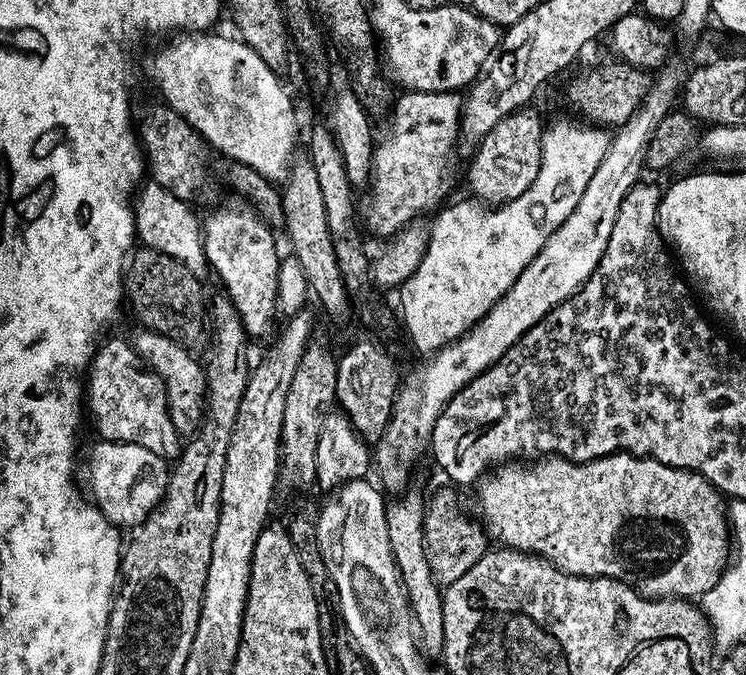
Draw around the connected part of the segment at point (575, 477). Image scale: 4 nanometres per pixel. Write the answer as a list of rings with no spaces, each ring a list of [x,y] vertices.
[[[621,451],[585,464],[555,454],[535,463],[505,462],[495,472],[496,476],[488,474],[479,481],[480,493],[476,496],[489,537],[505,548],[543,556],[563,572],[620,580],[631,584],[641,596],[702,598],[720,581],[730,563],[725,497],[698,472],[671,468],[647,456]]]

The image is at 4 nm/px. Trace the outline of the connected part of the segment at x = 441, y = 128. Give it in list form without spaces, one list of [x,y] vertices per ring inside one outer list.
[[[411,90],[400,95],[391,105],[392,117],[388,120],[384,137],[375,141],[368,205],[362,208],[363,227],[383,238],[396,236],[412,221],[419,221],[423,212],[439,209],[445,203],[444,195],[456,180],[461,97],[456,92]]]

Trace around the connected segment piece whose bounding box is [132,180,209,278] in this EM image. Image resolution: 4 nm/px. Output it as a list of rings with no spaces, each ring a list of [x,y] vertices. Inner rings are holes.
[[[152,180],[137,191],[132,205],[136,234],[143,247],[153,248],[164,255],[169,255],[170,258],[176,258],[199,278],[205,275],[204,272],[209,271],[208,259],[204,256],[202,222],[189,203],[176,198],[174,194]]]

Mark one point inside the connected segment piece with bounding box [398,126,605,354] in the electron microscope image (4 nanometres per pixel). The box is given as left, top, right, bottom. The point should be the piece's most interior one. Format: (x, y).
(475, 253)

